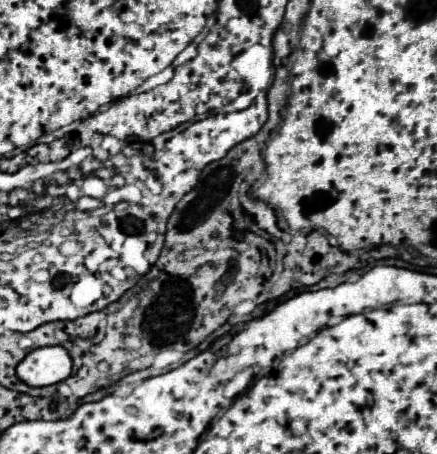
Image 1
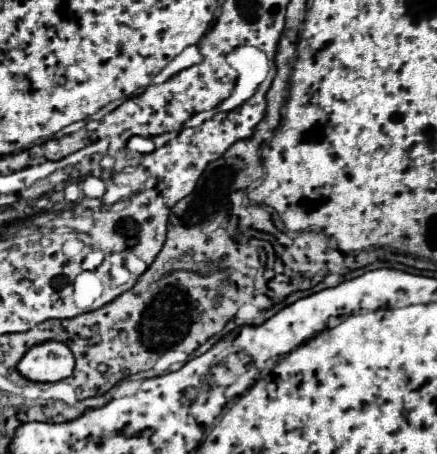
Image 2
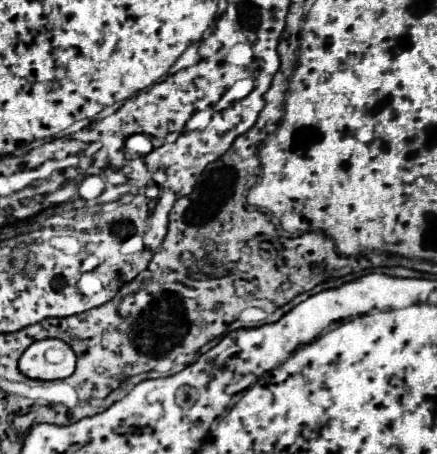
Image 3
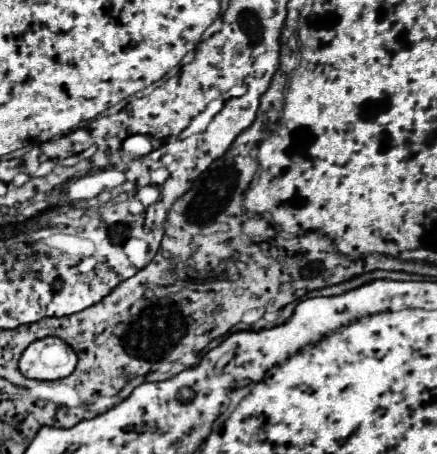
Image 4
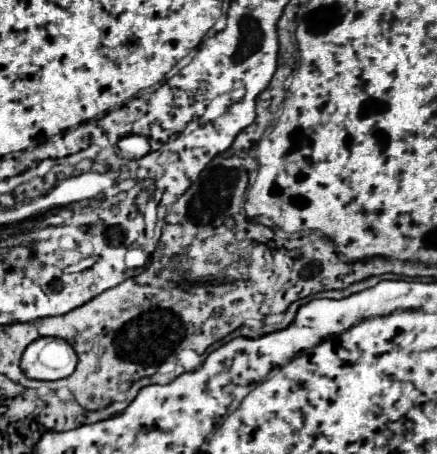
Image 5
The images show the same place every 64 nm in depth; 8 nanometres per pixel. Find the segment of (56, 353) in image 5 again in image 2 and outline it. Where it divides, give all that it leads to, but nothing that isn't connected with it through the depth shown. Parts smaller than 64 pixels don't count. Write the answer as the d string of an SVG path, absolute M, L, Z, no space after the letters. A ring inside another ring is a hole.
M62 342L32 346L18 364L18 372L30 382L58 382L72 374L74 356Z

